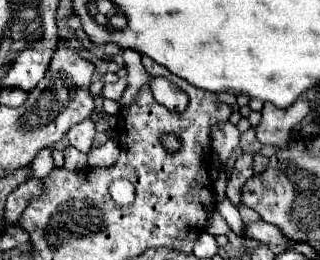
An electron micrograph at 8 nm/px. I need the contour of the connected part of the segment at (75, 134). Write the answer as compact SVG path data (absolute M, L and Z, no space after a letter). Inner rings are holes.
M87 118L79 124L75 124L69 132L67 132L67 138L69 138L69 144L75 146L77 150L81 152L89 152L91 146L93 146L93 136L95 136L95 124Z

